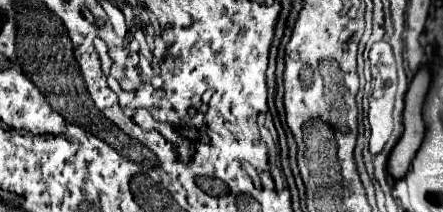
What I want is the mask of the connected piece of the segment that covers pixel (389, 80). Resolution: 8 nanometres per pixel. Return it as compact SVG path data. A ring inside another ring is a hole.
M385 41L373 43L369 51L371 61L371 93L369 93L369 125L371 125L371 153L377 155L393 131L393 101L397 91L397 67L393 49Z

